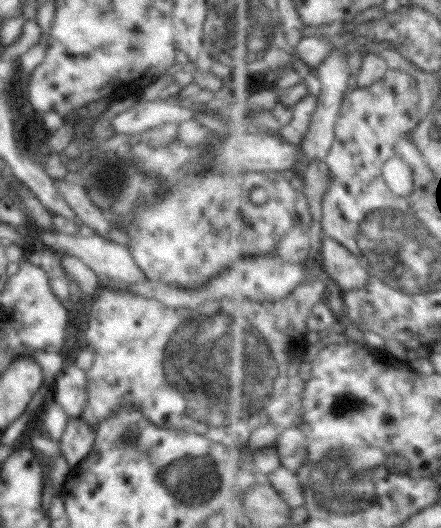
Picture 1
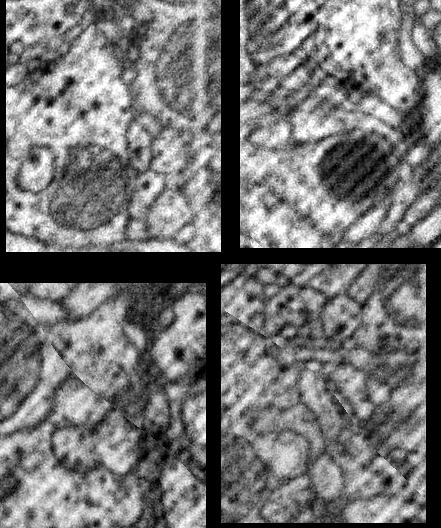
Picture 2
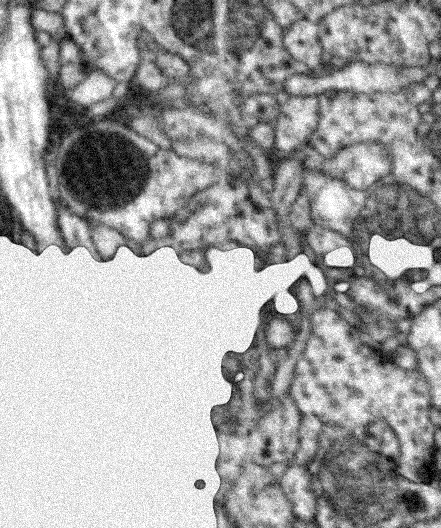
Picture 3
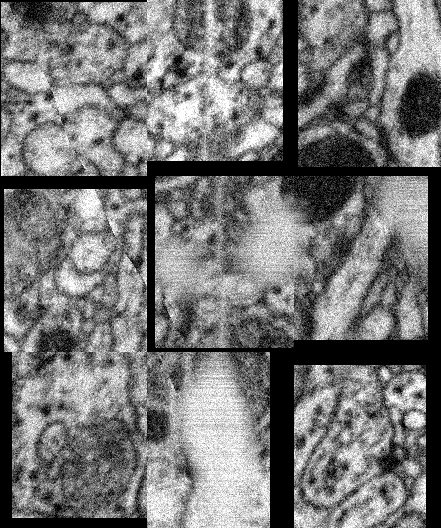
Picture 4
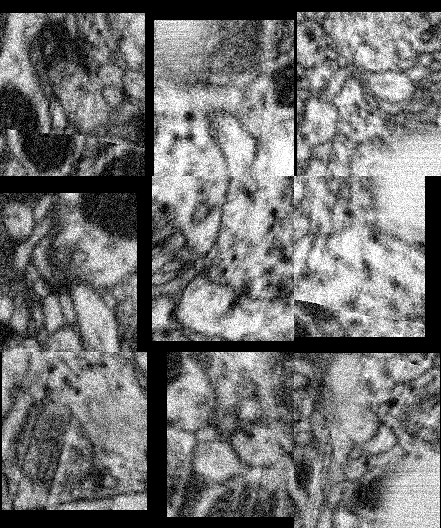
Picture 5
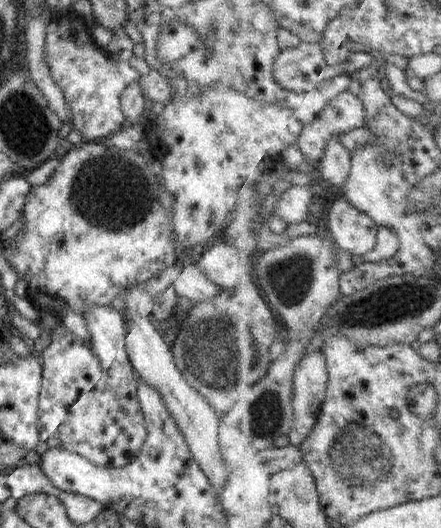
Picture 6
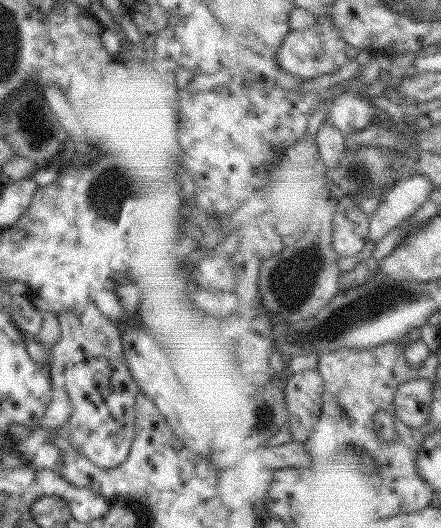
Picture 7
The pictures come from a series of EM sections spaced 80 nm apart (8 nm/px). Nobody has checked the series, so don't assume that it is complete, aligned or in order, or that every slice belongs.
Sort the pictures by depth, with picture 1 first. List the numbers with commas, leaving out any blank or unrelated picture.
1, 2, 3, 4, 5, 6, 7

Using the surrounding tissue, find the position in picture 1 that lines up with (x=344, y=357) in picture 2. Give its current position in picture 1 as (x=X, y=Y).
(x=314, y=90)

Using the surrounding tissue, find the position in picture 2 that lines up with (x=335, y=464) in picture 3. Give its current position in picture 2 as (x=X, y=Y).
(x=111, y=170)

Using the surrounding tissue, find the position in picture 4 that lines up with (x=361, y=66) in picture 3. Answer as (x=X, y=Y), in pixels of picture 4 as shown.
(x=80, y=89)

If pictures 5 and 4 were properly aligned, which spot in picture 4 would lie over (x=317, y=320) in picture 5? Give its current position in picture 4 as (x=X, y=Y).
(x=264, y=149)

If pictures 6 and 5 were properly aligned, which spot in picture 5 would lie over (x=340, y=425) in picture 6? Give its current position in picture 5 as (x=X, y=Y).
(x=37, y=409)

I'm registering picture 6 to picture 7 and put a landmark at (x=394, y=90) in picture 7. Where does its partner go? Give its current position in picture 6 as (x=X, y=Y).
(x=398, y=90)

